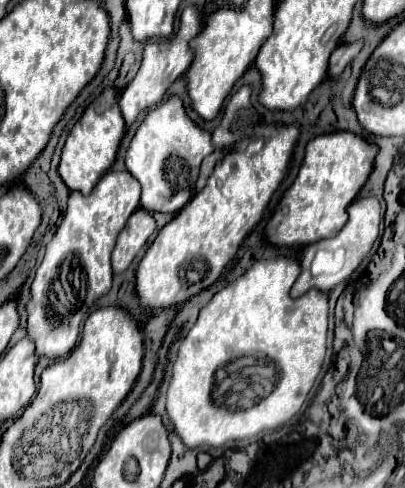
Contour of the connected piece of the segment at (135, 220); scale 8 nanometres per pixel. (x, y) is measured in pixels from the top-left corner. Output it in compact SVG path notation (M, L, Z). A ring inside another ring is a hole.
M137 209L129 217L129 221L127 221L125 229L121 231L117 245L113 249L113 259L111 259L113 273L123 273L131 265L131 261L137 257L137 253L147 243L147 239L151 237L153 231L155 231L153 215L145 209Z

